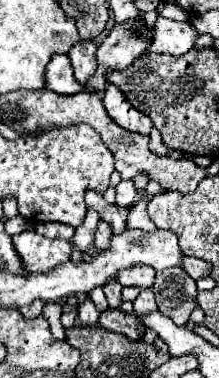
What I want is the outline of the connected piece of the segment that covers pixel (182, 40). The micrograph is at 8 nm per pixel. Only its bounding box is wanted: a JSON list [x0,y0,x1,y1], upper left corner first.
[144,18,198,58]

